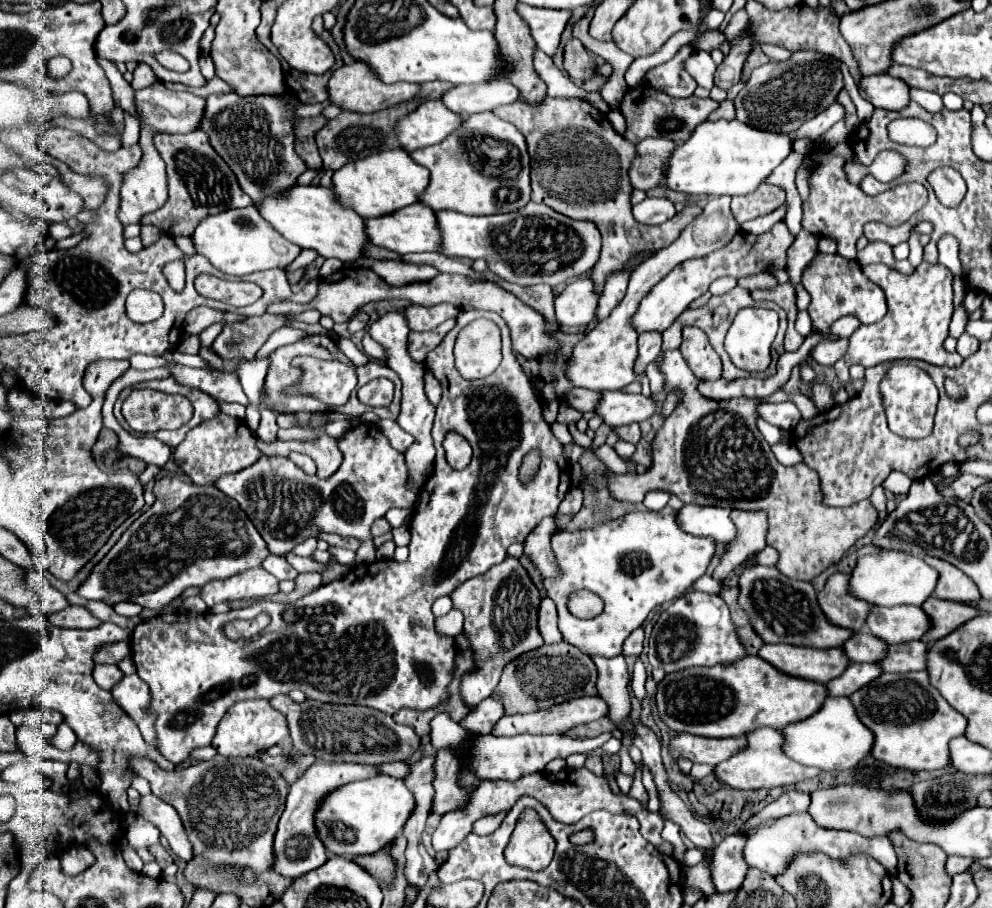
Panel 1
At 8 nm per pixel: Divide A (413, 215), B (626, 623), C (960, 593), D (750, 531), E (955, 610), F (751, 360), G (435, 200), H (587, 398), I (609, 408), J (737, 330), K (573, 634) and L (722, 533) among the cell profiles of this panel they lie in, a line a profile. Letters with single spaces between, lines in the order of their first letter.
A
B K
C
D
E
F J
G
H
I
L

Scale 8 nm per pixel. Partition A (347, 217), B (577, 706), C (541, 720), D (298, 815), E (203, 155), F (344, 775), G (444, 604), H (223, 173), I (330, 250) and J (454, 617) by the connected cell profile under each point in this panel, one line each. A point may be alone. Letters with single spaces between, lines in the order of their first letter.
A I
B C
D F
E H
G
J

